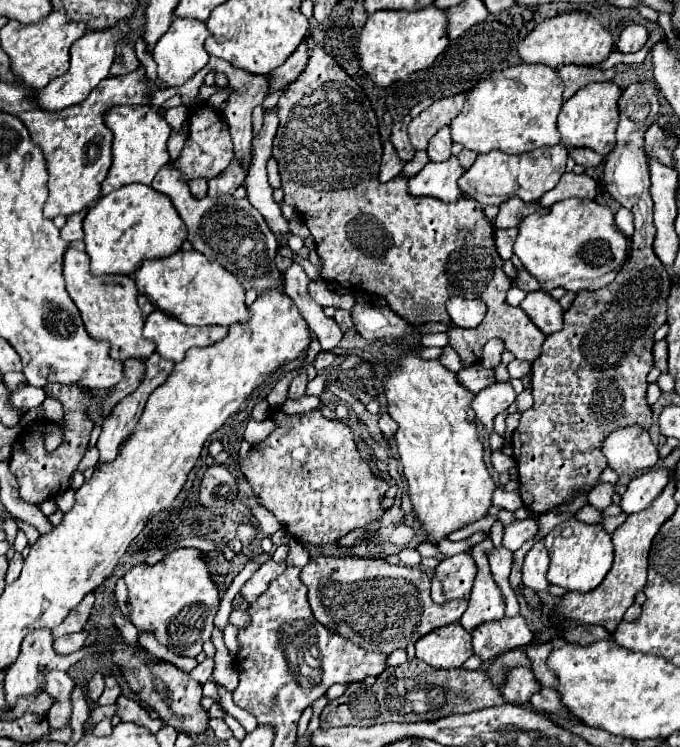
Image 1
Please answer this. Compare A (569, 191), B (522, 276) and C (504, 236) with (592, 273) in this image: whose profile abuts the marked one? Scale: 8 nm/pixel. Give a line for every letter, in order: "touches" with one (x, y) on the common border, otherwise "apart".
A: touches (570, 198)
B: touches (533, 276)
C: touches (514, 241)

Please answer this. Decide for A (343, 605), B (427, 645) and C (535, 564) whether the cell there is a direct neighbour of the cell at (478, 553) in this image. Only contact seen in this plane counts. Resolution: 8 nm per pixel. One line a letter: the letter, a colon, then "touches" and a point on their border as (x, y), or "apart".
A: touches (464, 610)
B: touches (463, 627)
C: apart

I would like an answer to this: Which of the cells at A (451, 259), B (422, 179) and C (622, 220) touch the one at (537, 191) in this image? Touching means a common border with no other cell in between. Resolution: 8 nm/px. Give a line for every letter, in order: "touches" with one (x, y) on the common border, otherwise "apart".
A: touches (475, 200)
B: touches (459, 185)
C: apart

